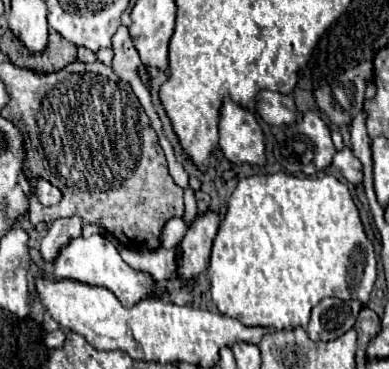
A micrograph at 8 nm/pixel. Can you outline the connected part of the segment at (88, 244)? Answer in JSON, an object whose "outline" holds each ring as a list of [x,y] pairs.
{"outline":[[[91,235],[87,239],[79,237],[79,239],[73,239],[67,247],[63,247],[59,257],[53,263],[53,277],[55,279],[65,277],[65,279],[83,281],[89,285],[107,287],[115,293],[115,297],[119,297],[119,301],[123,301],[123,305],[135,305],[143,297],[147,297],[151,293],[151,281],[153,281],[149,273],[129,267],[121,259],[115,243],[105,235]]]}

